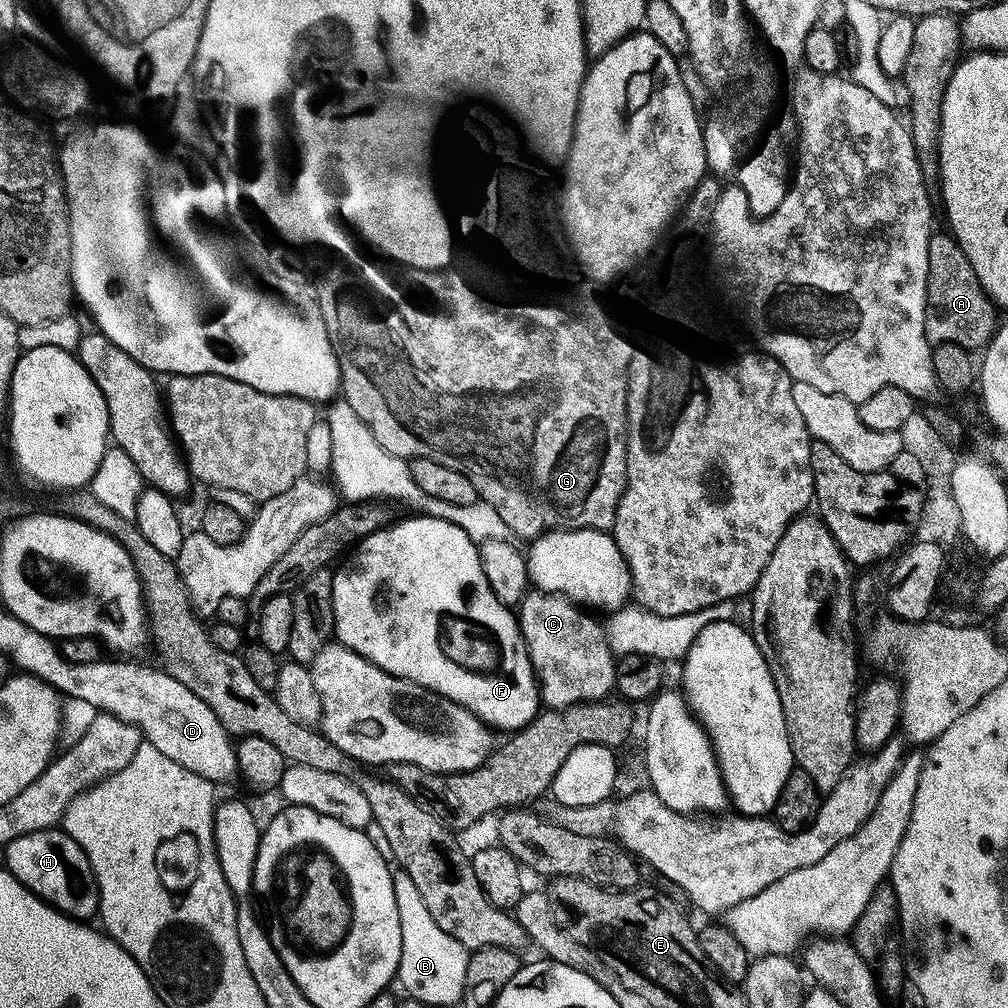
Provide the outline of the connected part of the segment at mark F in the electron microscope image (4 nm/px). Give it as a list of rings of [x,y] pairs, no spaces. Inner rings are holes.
[[[412,514],[409,520],[400,520],[389,523],[387,526],[370,533],[355,545],[352,557],[345,568],[336,568],[332,581],[334,582],[334,622],[336,623],[335,639],[354,650],[359,656],[365,656],[372,664],[377,664],[391,676],[403,680],[412,680],[423,688],[428,688],[447,700],[458,702],[466,710],[470,710],[479,720],[483,720],[489,728],[512,728],[519,730],[528,727],[531,720],[535,720],[542,708],[540,699],[540,685],[538,673],[532,662],[530,645],[525,637],[524,629],[517,613],[509,605],[502,603],[495,596],[490,582],[483,573],[483,564],[480,561],[480,549],[477,541],[471,540],[462,530],[462,526],[454,526],[454,522],[446,522],[442,518],[434,518],[421,514]]]

